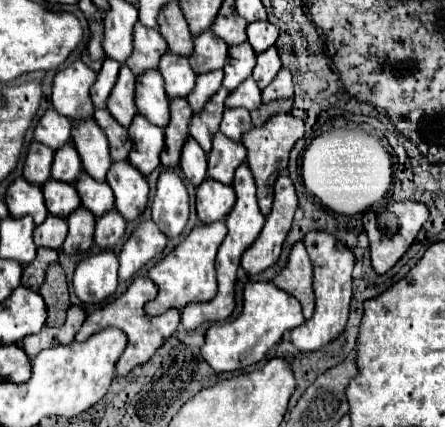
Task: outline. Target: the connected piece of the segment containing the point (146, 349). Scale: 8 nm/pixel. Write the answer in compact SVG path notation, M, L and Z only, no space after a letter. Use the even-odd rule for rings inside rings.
M136 278L120 298L108 302L104 308L92 312L84 320L84 324L76 336L76 342L84 342L92 334L96 334L104 328L120 328L128 336L128 346L116 364L116 372L118 372L118 376L126 376L132 368L146 364L152 358L152 354L176 332L176 328L180 324L180 312L178 310L170 310L170 312L164 312L164 314L154 316L154 318L146 316L144 304L148 300L154 300L154 298L156 298L156 284L150 278Z

